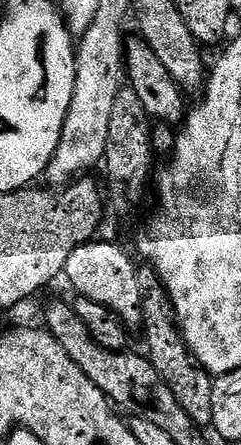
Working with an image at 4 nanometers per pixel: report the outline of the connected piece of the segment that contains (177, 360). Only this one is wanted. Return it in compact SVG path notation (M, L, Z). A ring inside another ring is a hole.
M144 267L139 270L138 276L142 294L142 330L144 329L144 341L148 344L148 361L154 371L158 371L166 387L170 387L175 408L179 412L181 409L194 424L211 426L213 374L207 373L189 353L188 346L184 344L184 336L180 334L180 326L172 316L172 304L168 301L168 294L156 280L156 274L151 268Z

